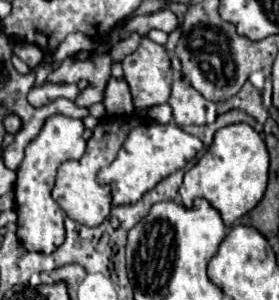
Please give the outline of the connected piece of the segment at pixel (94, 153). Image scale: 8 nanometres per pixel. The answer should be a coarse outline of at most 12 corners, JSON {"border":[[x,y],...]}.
{"border":[[136,117],[100,119],[84,157],[60,165],[52,197],[70,219],[110,215],[98,171],[116,159]]}

